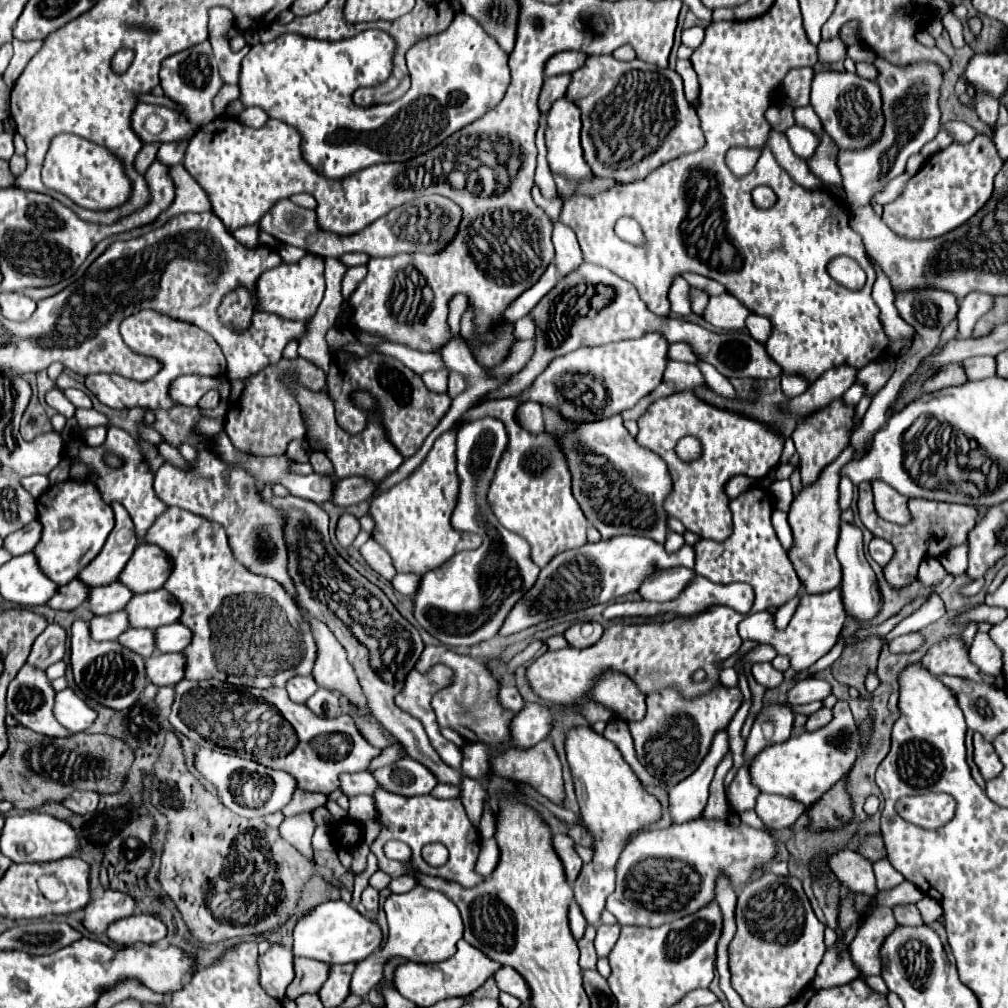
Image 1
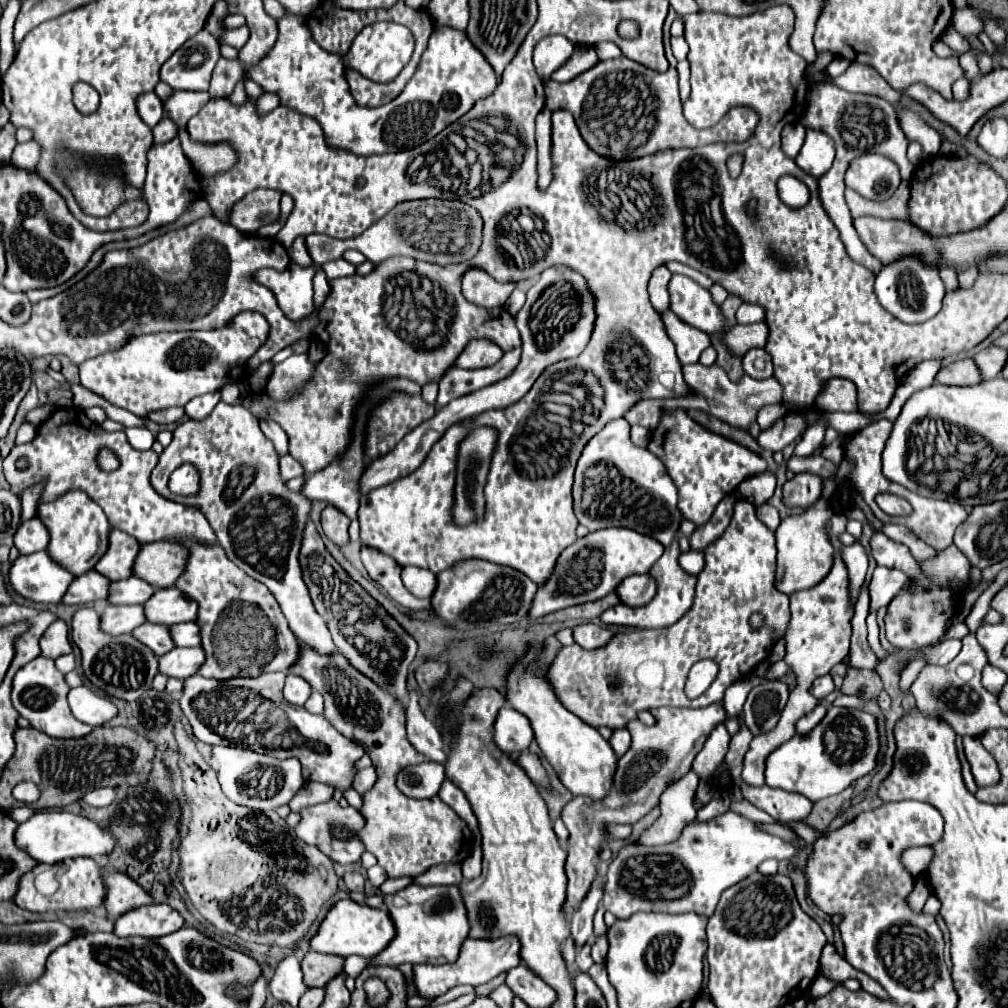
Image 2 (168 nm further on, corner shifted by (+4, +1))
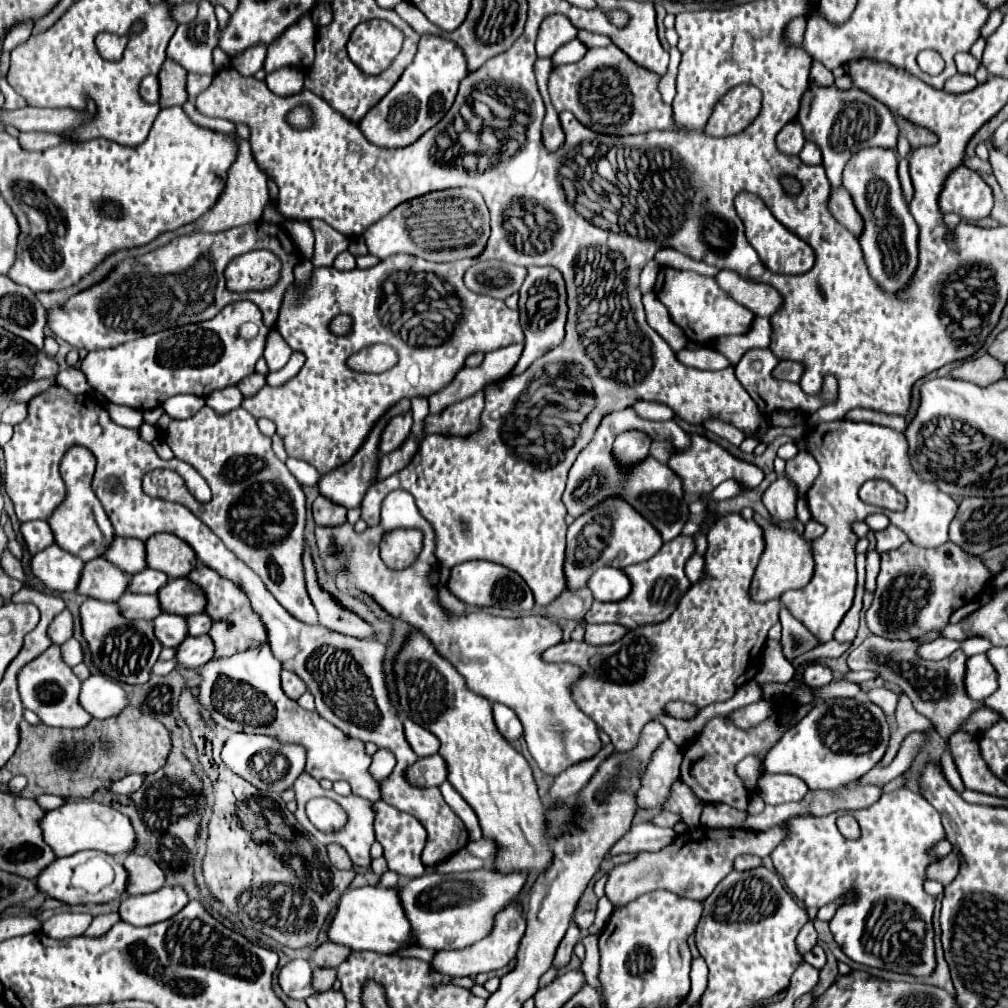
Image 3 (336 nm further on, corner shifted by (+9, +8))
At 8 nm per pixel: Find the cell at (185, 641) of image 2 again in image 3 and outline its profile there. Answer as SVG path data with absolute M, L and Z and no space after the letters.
M199 613L199 615L189 615L187 617L187 623L189 623L189 635L197 637L197 635L205 635L211 627L211 619L209 615L205 613Z

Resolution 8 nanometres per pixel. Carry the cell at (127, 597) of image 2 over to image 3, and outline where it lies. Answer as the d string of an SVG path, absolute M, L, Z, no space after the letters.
M145 569L145 571L131 577L129 591L133 591L133 593L157 593L167 581L169 581L169 577L165 577L161 571Z

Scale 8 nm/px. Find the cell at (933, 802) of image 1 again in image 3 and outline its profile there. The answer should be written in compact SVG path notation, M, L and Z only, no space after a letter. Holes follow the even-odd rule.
M897 789L893 793L883 793L877 803L859 811L835 811L825 817L793 817L785 821L785 839L771 851L771 861L775 871L785 881L789 891L809 908L822 907L829 901L841 897L847 891L857 891L859 899L853 903L845 903L837 909L831 923L831 933L835 935L837 945L843 953L863 965L891 969L901 973L913 973L917 977L927 977L935 969L935 953L933 953L933 925L931 915L935 907L935 899L925 893L925 869L937 861L929 849L945 837L941 815L933 805L927 803L919 793L909 789ZM851 815L857 819L861 837L857 841L845 839L837 829L837 817Z

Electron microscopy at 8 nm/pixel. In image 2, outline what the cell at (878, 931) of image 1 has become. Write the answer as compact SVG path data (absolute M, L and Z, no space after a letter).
M818 974L818 978L816 978L816 980L814 980L814 984L810 986L810 994L812 994L812 996L824 996L826 992L834 990L836 986L838 986L838 982L836 982L836 980L830 980L830 978L826 978L826 976Z

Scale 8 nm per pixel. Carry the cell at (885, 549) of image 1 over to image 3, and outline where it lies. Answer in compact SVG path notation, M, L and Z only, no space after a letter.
M889 525L887 529L879 531L875 537L877 537L877 551L879 551L879 553L897 549L897 547L901 547L903 543L909 541L909 537L907 537L899 527L895 527L895 525Z

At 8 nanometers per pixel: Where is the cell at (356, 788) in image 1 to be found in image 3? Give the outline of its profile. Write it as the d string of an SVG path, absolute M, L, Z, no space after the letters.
M379 749L375 755L373 755L373 771L379 775L379 777L387 777L393 767L395 767L397 759L395 755L389 751L389 749Z

